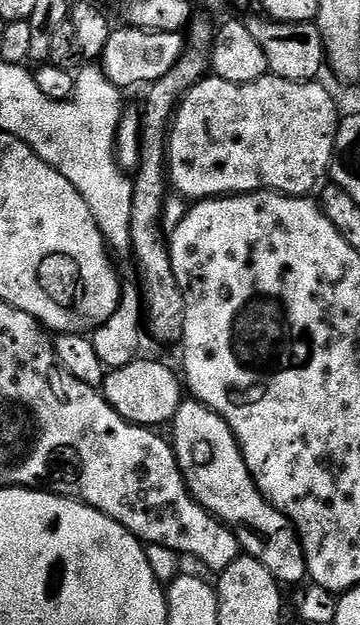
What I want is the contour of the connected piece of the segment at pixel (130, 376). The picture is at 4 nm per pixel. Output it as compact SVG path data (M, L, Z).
M140 356L134 362L117 366L106 371L106 378L101 387L103 399L116 410L121 417L132 422L134 426L145 426L148 428L159 428L159 425L170 423L174 419L175 413L180 403L185 400L185 386L180 375L174 374L163 362L154 362L151 358Z

